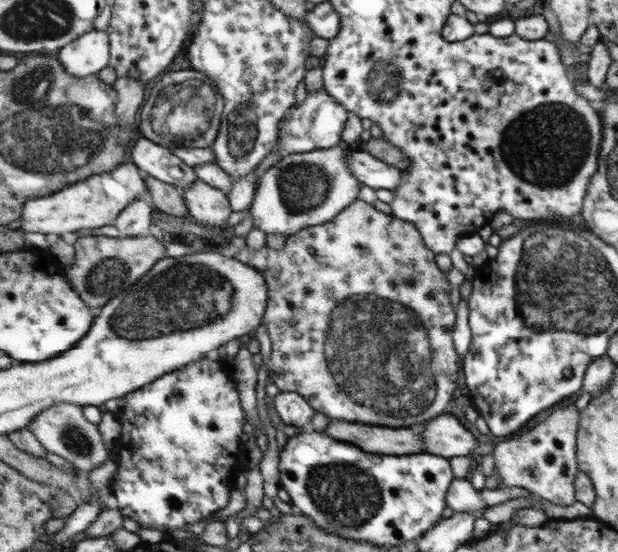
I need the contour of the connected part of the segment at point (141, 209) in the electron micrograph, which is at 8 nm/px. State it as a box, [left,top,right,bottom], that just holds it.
[115,192,155,237]

